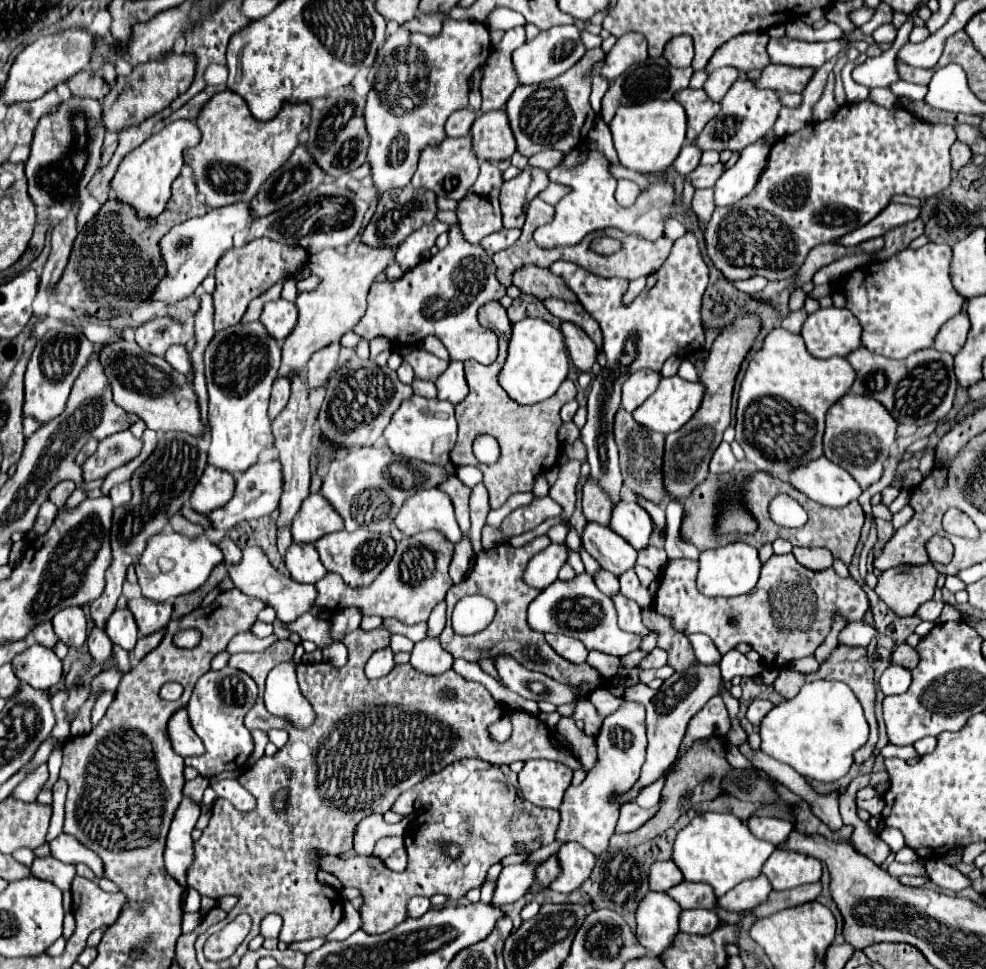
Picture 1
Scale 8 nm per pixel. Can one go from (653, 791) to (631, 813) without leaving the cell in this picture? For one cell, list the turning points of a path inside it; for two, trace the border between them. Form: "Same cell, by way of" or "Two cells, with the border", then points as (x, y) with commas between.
Two cells, with the border (635, 802), (637, 803), (637, 805), (639, 805), (639, 807), (642, 807), (643, 809), (652, 809), (653, 807), (656, 807), (656, 804), (660, 804)

